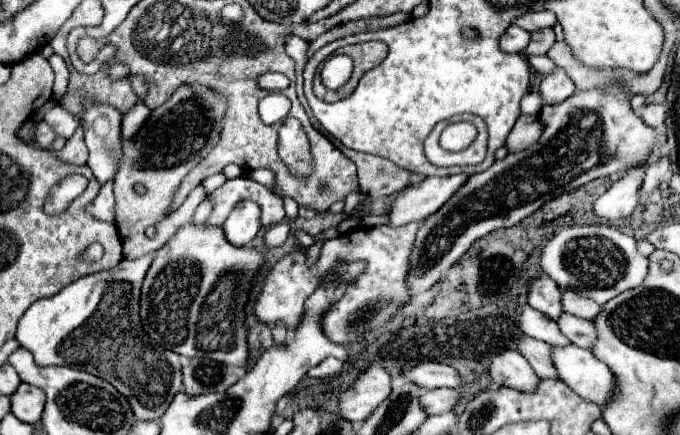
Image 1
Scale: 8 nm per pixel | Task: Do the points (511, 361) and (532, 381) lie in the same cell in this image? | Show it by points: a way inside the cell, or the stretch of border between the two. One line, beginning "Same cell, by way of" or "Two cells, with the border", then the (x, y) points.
Same cell, by way of (524, 369)

